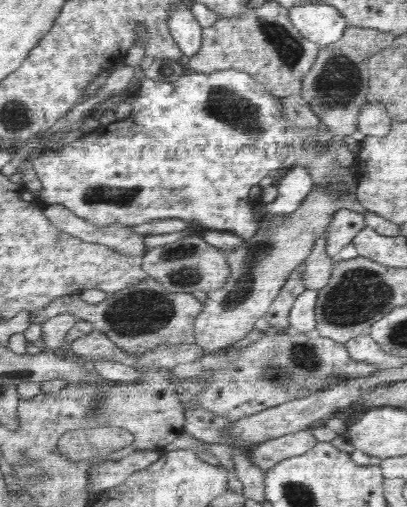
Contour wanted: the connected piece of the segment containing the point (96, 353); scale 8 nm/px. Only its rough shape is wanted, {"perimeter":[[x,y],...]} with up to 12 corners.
{"perimeter":[[98,330],[75,339],[68,350],[89,361],[131,367],[137,355],[115,346]]}

